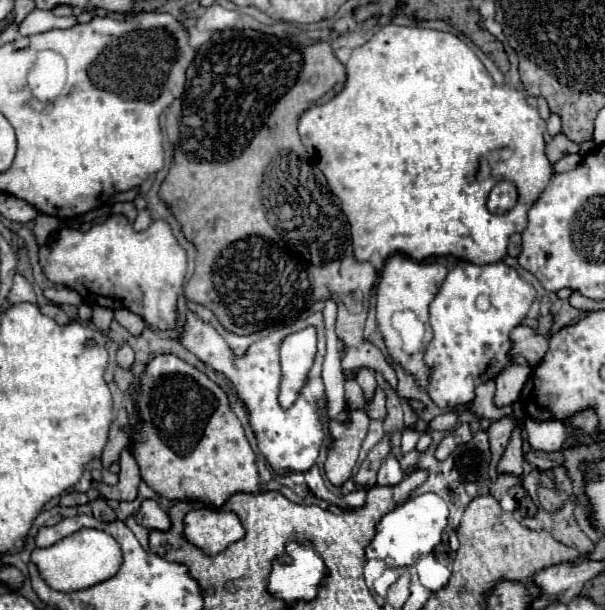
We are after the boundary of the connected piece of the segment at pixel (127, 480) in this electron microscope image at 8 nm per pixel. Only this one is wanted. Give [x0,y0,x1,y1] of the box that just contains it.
[93,449,139,501]

